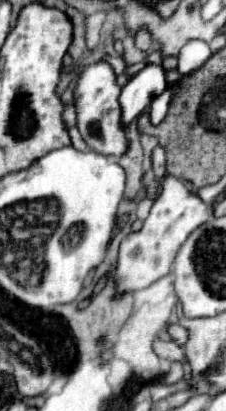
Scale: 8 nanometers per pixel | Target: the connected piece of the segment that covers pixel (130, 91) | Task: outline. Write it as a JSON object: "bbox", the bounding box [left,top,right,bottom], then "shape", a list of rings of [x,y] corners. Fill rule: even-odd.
{"bbox":[122,65,166,125],"shape":[[[148,65],[136,73],[130,83],[122,87],[122,125],[136,119],[152,103],[152,99],[166,89],[166,85],[166,79],[162,79],[162,65]]]}

